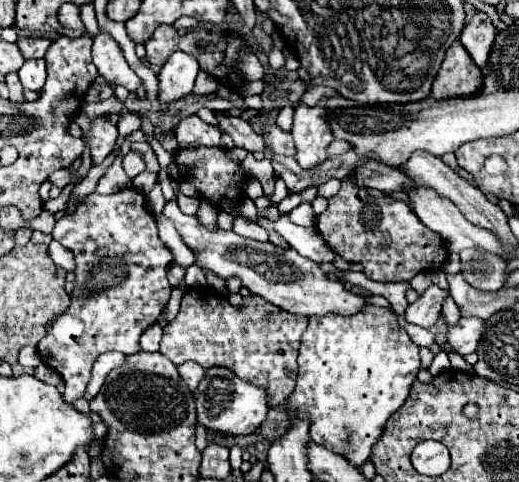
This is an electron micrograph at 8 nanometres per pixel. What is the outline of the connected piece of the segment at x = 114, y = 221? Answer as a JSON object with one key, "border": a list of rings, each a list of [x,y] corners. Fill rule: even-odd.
{"border":[[[134,188],[120,190],[110,196],[86,196],[72,214],[64,214],[56,222],[52,238],[72,250],[76,258],[76,278],[74,290],[70,294],[72,304],[62,316],[58,316],[58,320],[54,320],[54,324],[50,324],[50,332],[38,342],[38,352],[42,360],[64,378],[64,400],[74,402],[86,394],[92,364],[102,352],[120,350],[124,354],[134,354],[140,350],[138,340],[142,332],[158,322],[162,310],[170,300],[172,288],[168,284],[166,272],[172,262],[172,254],[158,236],[154,216],[146,212],[146,196]]]}

